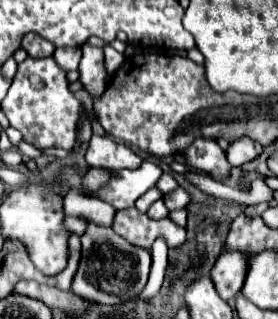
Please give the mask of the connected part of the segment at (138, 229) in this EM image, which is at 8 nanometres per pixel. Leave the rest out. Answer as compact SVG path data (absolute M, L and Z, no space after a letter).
M136 207L118 211L112 229L137 247L150 247L158 235L164 235L170 247L184 243L184 229L178 227L172 219L154 221L148 215L140 213Z

